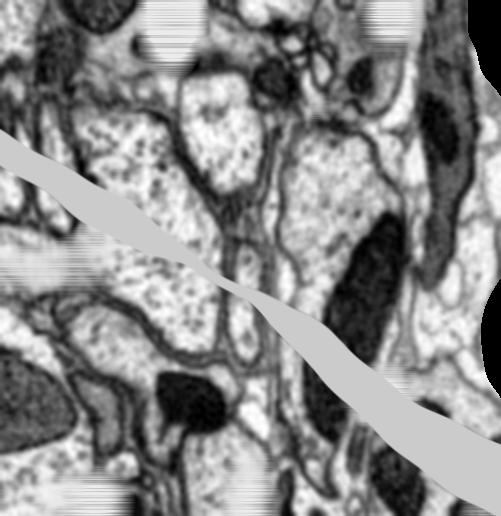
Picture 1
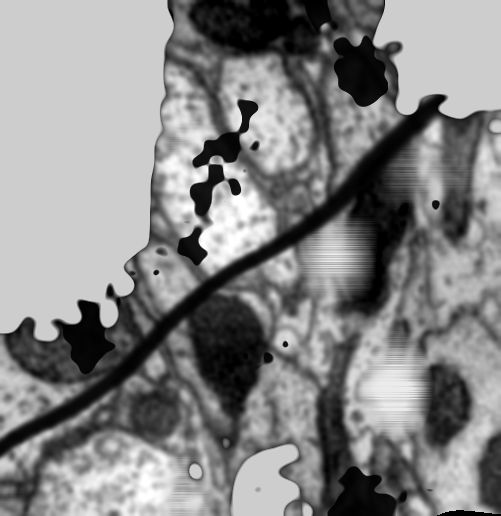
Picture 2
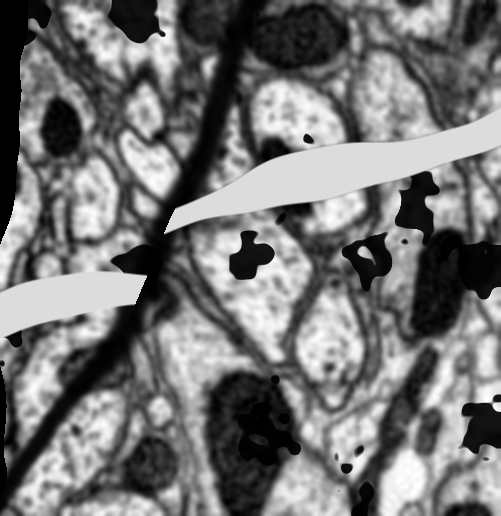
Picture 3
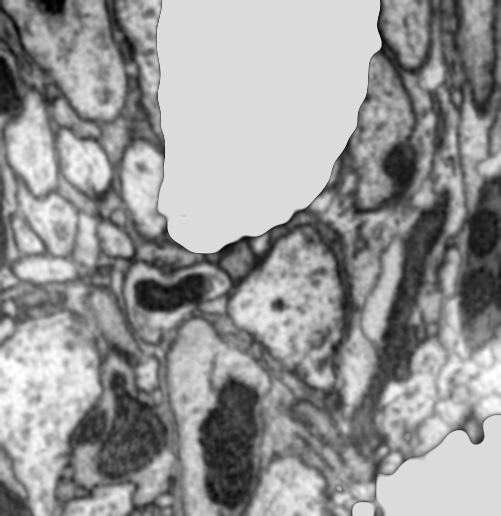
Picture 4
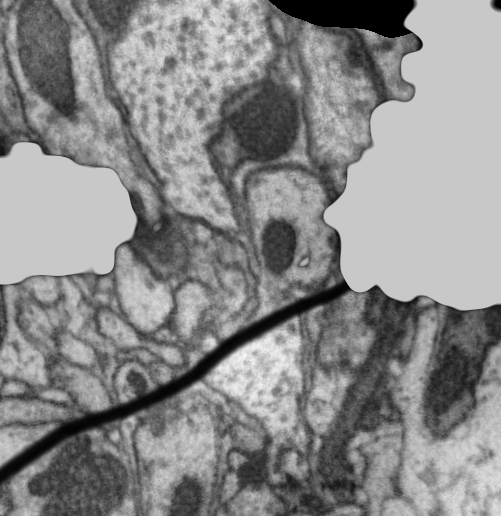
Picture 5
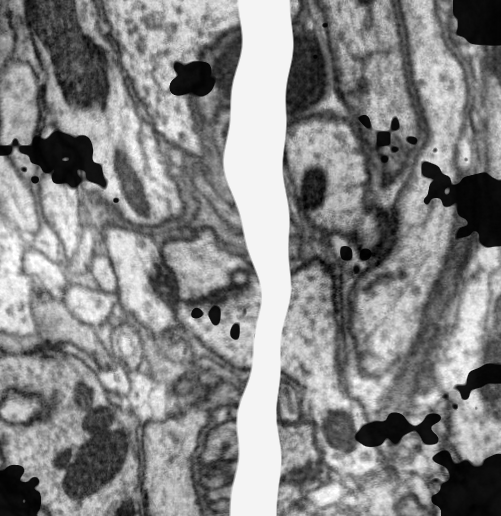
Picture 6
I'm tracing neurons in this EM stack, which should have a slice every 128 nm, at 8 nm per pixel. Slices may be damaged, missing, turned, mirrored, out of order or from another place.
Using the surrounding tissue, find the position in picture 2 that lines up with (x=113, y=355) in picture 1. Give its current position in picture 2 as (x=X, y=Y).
(x=174, y=291)

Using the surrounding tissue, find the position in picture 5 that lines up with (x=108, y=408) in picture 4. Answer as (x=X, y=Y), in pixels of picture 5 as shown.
(x=73, y=451)

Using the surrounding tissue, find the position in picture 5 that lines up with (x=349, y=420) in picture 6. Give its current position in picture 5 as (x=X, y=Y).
(x=301, y=446)

